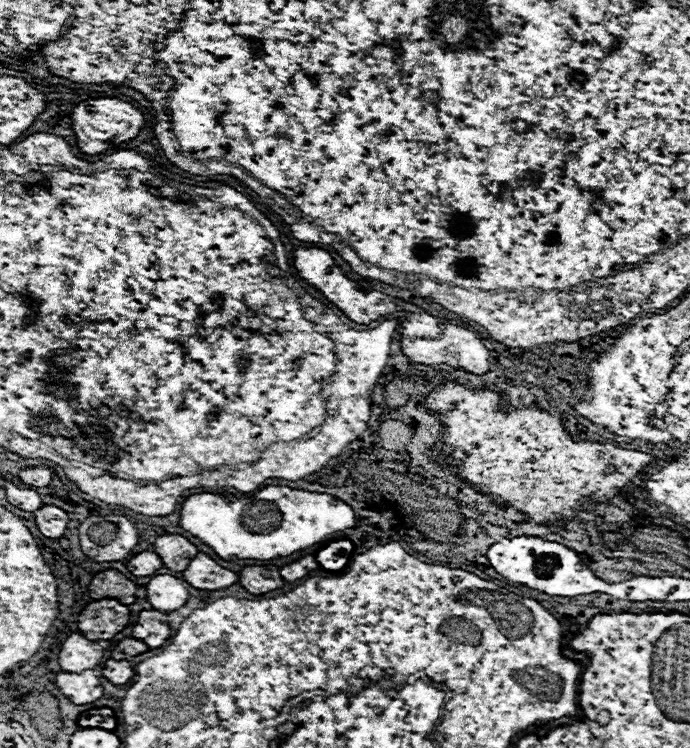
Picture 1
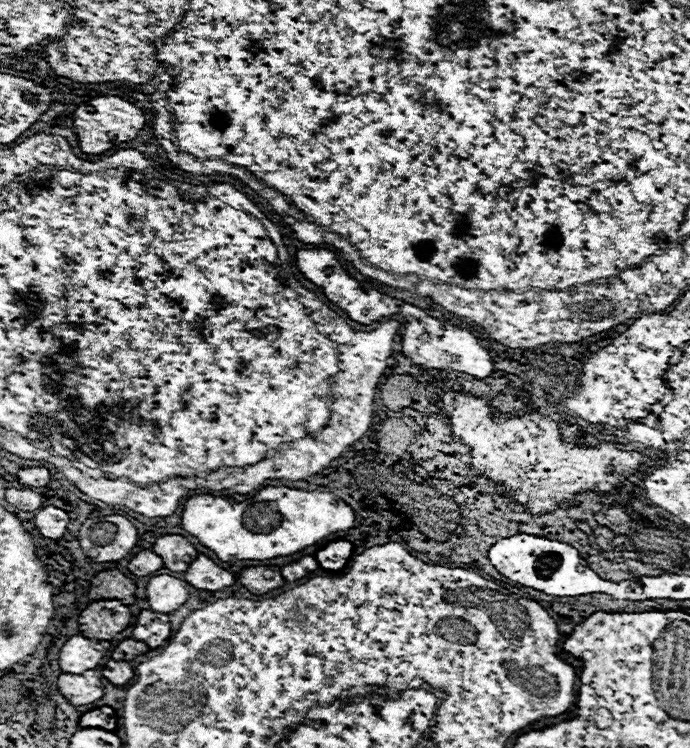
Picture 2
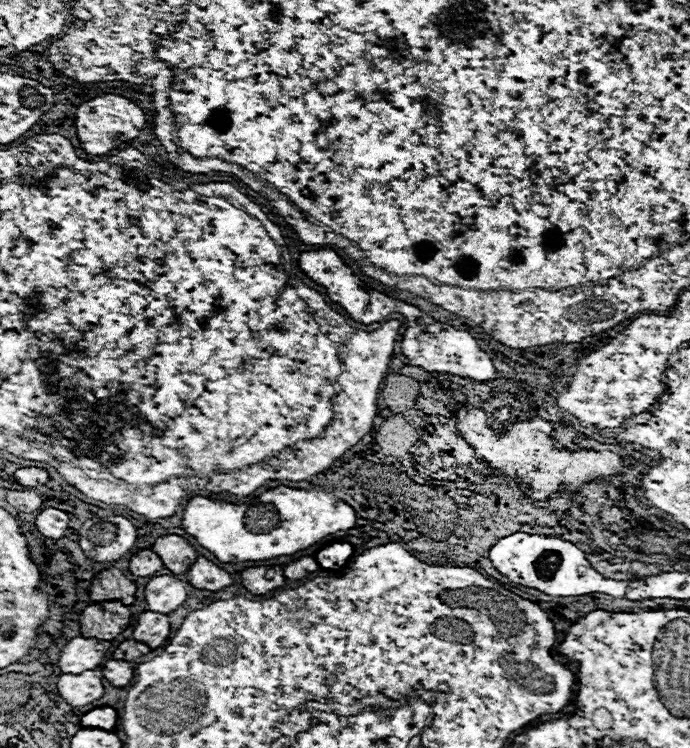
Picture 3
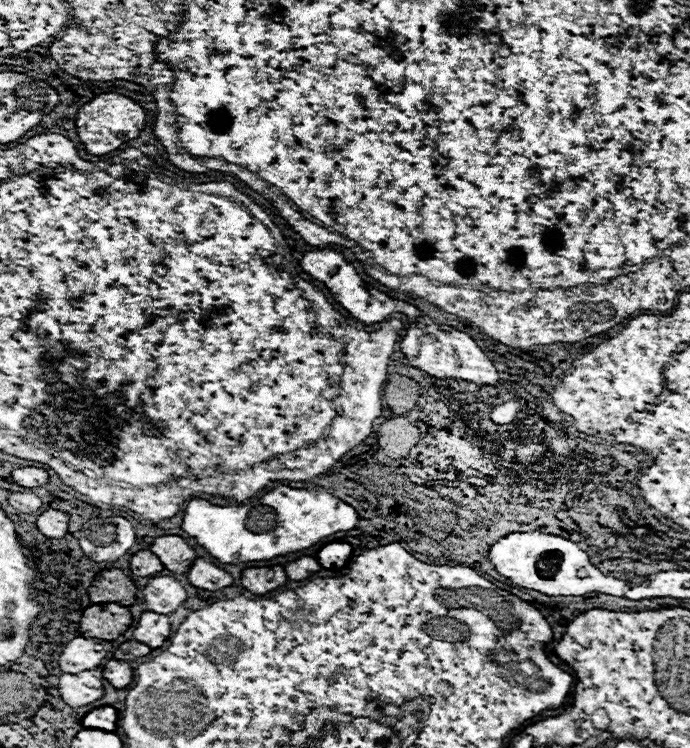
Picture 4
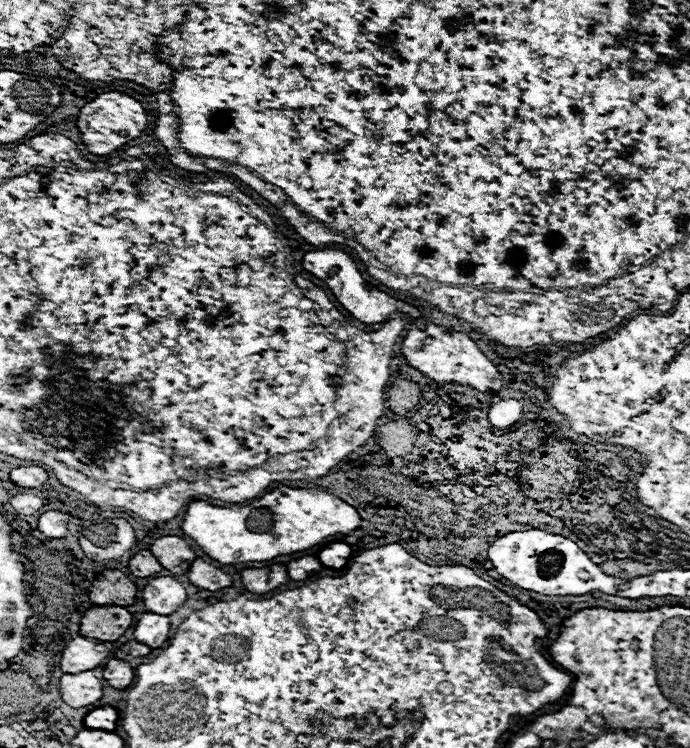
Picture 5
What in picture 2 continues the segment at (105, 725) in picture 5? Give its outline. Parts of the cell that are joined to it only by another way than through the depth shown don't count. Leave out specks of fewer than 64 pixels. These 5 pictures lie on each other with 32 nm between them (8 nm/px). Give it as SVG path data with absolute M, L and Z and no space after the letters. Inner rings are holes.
M110 706L94 708L80 716L82 728L102 728L102 730L114 730L116 728L116 712Z

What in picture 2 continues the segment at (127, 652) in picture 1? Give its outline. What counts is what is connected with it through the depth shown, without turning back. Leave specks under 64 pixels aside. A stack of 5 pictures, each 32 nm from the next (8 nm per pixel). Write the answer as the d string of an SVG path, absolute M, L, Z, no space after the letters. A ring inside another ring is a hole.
M128 638L128 640L122 640L116 648L114 648L114 652L112 652L112 658L120 658L120 660L134 660L136 656L140 656L140 654L146 654L150 648L148 646L144 646L142 642L138 642L138 640L132 640L132 638Z

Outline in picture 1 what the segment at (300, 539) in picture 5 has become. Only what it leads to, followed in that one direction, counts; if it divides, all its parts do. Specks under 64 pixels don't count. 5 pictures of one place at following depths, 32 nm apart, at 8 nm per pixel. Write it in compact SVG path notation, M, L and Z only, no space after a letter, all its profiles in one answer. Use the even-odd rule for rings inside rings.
M266 486L250 498L232 500L218 494L194 494L184 500L180 512L180 526L210 546L222 560L272 560L290 556L354 524L354 510L336 496L288 486Z

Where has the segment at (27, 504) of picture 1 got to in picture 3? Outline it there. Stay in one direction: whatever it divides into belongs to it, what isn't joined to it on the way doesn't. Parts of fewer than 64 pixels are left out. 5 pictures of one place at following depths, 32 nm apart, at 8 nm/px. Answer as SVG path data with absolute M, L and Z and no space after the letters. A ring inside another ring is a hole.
M8 490L6 492L6 500L20 512L36 512L42 506L42 500L36 492L32 490Z

